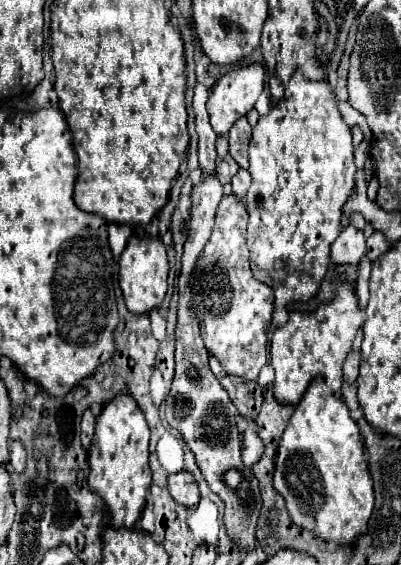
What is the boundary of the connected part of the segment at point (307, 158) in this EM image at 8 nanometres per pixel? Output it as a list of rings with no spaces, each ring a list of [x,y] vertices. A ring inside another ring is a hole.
[[[296,71],[292,75],[292,79],[288,81],[286,85],[286,91],[282,95],[280,101],[276,101],[272,107],[270,107],[270,113],[268,115],[260,115],[258,123],[252,127],[252,141],[250,141],[250,149],[248,149],[248,161],[250,161],[250,175],[252,175],[252,185],[248,189],[248,195],[246,195],[246,209],[248,209],[248,215],[250,215],[250,221],[248,221],[248,229],[246,229],[246,243],[248,243],[248,251],[250,251],[250,267],[252,267],[252,273],[264,281],[266,285],[272,287],[272,293],[274,293],[274,309],[276,307],[288,307],[292,303],[308,303],[308,299],[312,299],[318,289],[320,289],[320,283],[326,275],[326,267],[330,265],[330,245],[332,241],[338,237],[340,233],[340,217],[342,217],[342,205],[348,201],[348,195],[354,187],[354,175],[356,175],[356,167],[354,167],[354,157],[352,157],[352,131],[350,127],[344,123],[340,111],[338,111],[338,101],[336,101],[336,95],[332,93],[328,81],[320,79],[320,81],[312,81],[312,79],[306,79],[300,71]]]

